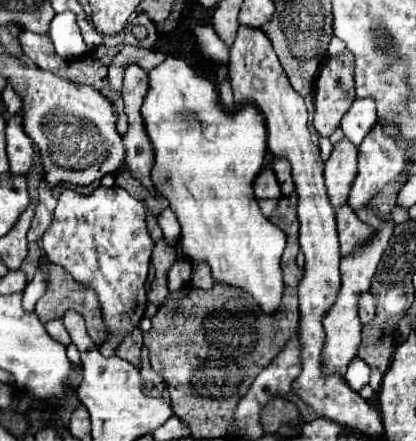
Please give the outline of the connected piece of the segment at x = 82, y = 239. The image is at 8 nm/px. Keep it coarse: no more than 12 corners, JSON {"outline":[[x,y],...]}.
{"outline":[[64,187],[42,248],[92,288],[114,356],[154,240],[124,188]]}

